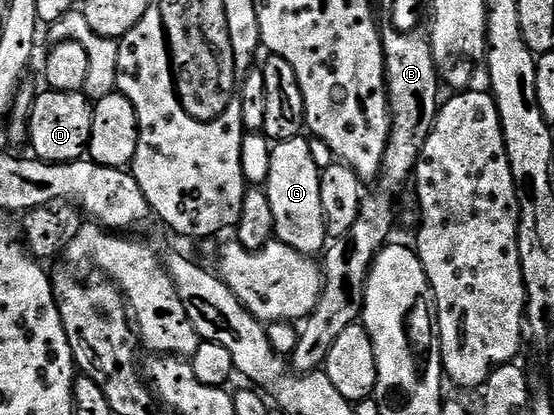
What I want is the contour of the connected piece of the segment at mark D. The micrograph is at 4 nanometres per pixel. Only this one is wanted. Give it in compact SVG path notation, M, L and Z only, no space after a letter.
M42 89L34 97L29 117L29 136L32 157L39 162L80 162L86 157L91 140L91 120L94 103L84 93L59 92Z

